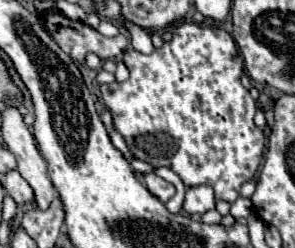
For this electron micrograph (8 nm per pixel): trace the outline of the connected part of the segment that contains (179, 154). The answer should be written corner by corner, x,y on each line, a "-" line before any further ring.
183,22
173,30
173,40
151,54
126,50
123,62
131,62
129,80
101,86
103,104
113,116
115,130
127,142
131,154
153,168
167,166
185,182
185,186
209,184
217,200
235,202
243,182
251,180
261,164
265,134
253,122
255,100
241,84
243,58
229,32
217,26
197,26

